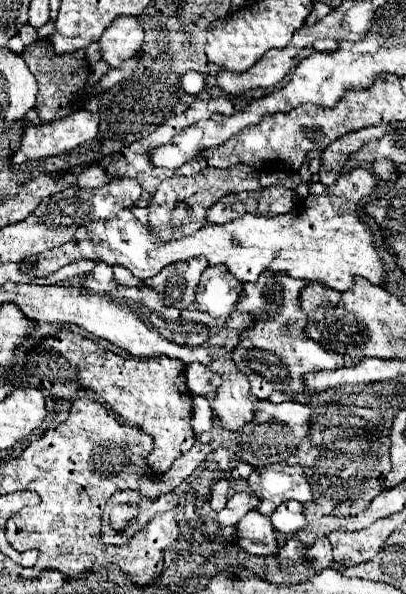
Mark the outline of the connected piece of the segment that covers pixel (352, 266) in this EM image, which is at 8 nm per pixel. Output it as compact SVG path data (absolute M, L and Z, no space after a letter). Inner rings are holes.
M353 168L349 172L343 172L337 180L335 186L327 188L323 194L319 194L319 202L317 196L309 196L309 206L305 208L295 208L285 216L273 216L273 218L265 218L265 216L247 216L245 214L229 224L207 224L205 228L201 228L197 234L187 236L187 238L179 238L179 240L169 240L169 242L161 242L155 240L151 236L151 232L135 218L130 209L120 210L117 218L109 220L97 220L91 224L83 224L77 228L75 232L75 240L71 240L65 246L59 246L31 256L25 262L19 264L19 268L23 272L35 274L35 276L49 276L55 270L63 268L67 264L80 259L99 260L105 262L109 266L125 266L129 272L133 272L137 278L145 280L155 276L161 268L179 262L179 260L187 260L187 258L195 258L195 256L205 256L209 260L211 266L215 264L225 264L229 268L229 272L241 280L241 282L255 282L259 278L259 274L263 270L271 270L271 272L287 272L293 278L301 278L301 280L311 280L311 282L319 282L327 288L333 290L341 290L345 292L347 288L351 288L355 276L367 278L371 284L375 286L387 286L385 280L385 268L383 268L383 260L379 256L379 248L373 244L373 228L361 218L361 200L371 196L373 190L377 186L377 178L367 172L365 168ZM299 210L311 210L311 218Z

